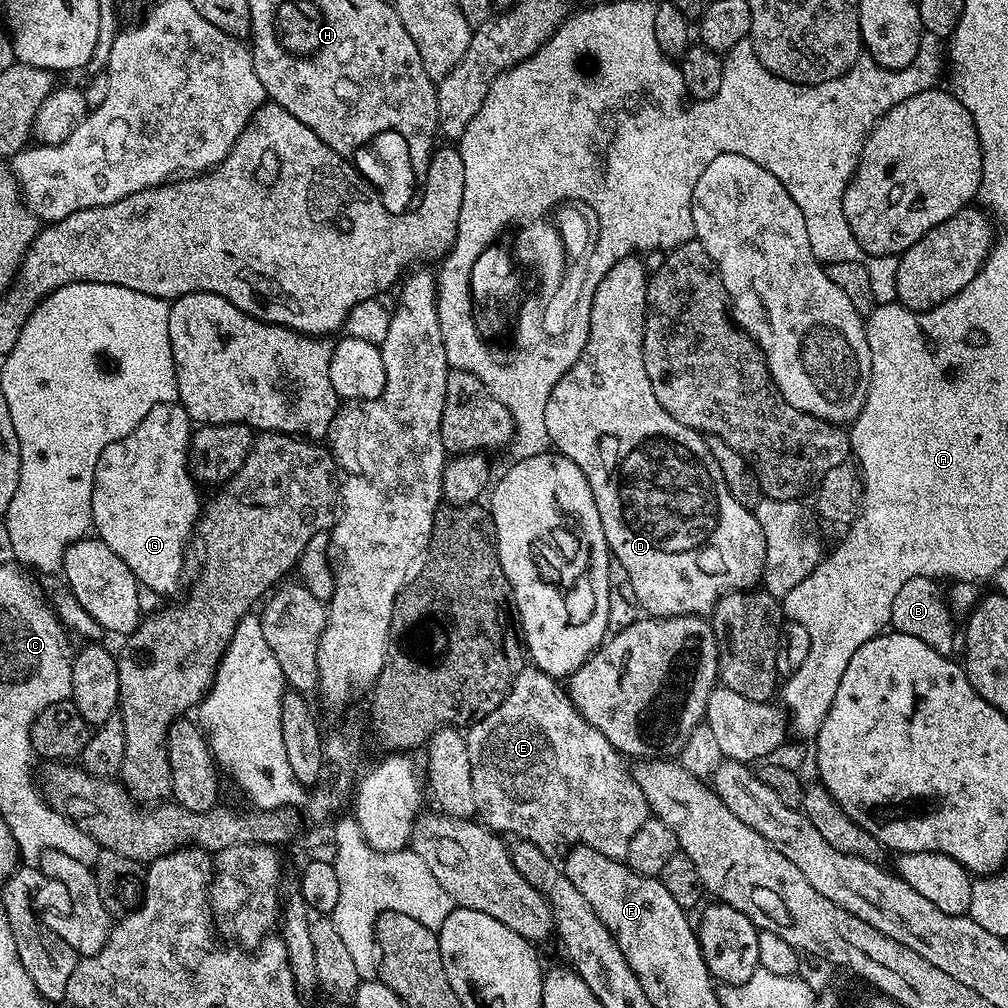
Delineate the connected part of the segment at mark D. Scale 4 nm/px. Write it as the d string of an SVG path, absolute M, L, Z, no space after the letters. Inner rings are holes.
M633 254L614 262L606 276L599 282L594 293L593 306L590 308L590 330L586 338L584 352L562 374L558 386L550 393L546 403L546 434L551 447L561 452L570 462L578 462L578 470L586 474L586 482L590 482L590 490L594 494L594 506L598 506L598 518L602 518L602 530L608 543L608 551L620 563L622 571L628 575L628 584L636 595L636 600L645 608L647 615L652 618L661 616L702 616L707 617L715 608L716 603L726 592L742 592L752 590L761 583L763 566L766 562L766 537L762 527L758 524L753 509L734 502L730 490L726 490L726 478L714 458L710 454L707 439L693 428L682 426L682 422L674 422L666 410L662 410L662 402L654 398L654 390L650 386L650 378L646 375L646 362L644 361L644 315L648 305L648 278L649 269L644 269L644 264L639 255Z

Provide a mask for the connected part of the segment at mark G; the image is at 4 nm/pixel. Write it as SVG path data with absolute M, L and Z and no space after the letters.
M159 404L134 426L134 430L130 430L130 434L126 434L126 438L106 446L96 459L91 527L114 554L130 566L137 581L147 591L149 588L160 596L172 596L180 588L180 579L184 576L184 551L188 548L188 539L193 539L202 511L201 489L188 471L188 447L193 431L194 421L188 417L183 404Z

